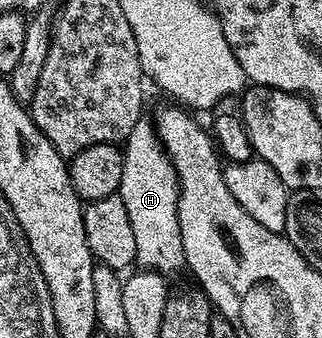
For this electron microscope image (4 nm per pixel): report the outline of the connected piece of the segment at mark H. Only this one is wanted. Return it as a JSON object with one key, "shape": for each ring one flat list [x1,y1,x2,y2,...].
{"shape":[[149,118,139,119,138,124,124,140,122,152,124,173,120,177,117,194,122,196,124,209,132,221,136,237,137,266,161,272,162,259,182,259,182,238,178,220,178,174,166,156,158,132]]}

